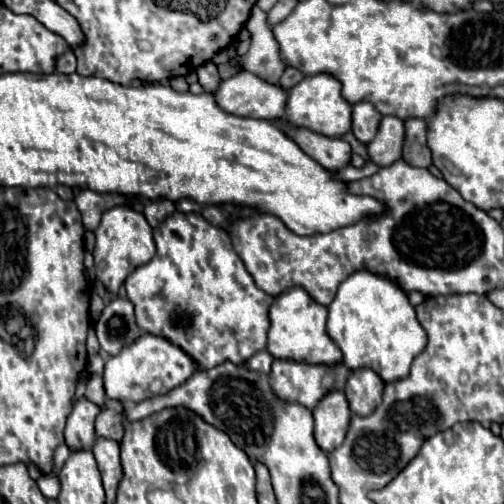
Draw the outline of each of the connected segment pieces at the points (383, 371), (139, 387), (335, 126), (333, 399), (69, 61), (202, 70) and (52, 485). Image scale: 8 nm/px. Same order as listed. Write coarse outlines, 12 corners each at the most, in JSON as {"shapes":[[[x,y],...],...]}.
{"shapes":[[[354,272],[328,306],[350,370],[406,378],[426,346],[390,280]],[[146,334],[104,366],[106,396],[142,402],[198,370],[166,338]],[[306,76],[288,92],[286,120],[336,138],[352,104],[334,76]],[[344,392],[314,408],[316,444],[330,452],[344,442],[350,410]],[[72,50],[62,54],[56,70],[62,74],[76,72],[76,56]],[[214,62],[198,66],[198,82],[206,92],[218,88],[220,74]],[[56,474],[38,478],[40,492],[48,500],[56,500],[60,482]]]}

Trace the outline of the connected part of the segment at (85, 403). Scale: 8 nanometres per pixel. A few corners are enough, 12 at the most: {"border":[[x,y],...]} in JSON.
{"border":[[78,398],[66,420],[64,438],[72,450],[92,448],[94,418],[100,412]]}

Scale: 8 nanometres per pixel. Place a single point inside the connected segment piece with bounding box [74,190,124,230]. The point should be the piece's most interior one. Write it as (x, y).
(91, 204)

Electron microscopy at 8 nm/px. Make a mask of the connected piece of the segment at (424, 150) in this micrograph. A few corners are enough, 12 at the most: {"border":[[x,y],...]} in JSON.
{"border":[[428,122],[406,124],[404,160],[418,168],[432,164],[426,144]]}

